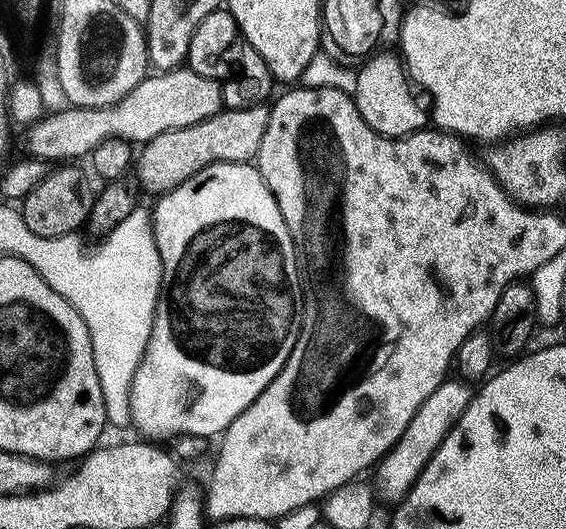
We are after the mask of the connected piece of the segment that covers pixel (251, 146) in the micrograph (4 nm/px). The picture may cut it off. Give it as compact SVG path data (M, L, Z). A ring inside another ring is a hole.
M256 104L250 108L225 108L203 122L195 122L195 126L167 130L151 138L140 149L135 160L135 175L140 187L146 193L169 192L212 164L243 164L252 161L259 150L259 142L263 142L268 117L269 108L265 104Z

